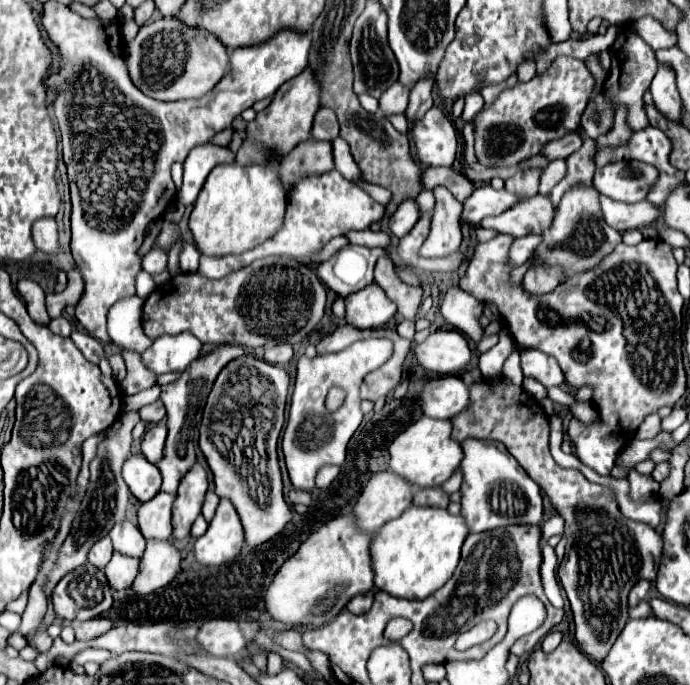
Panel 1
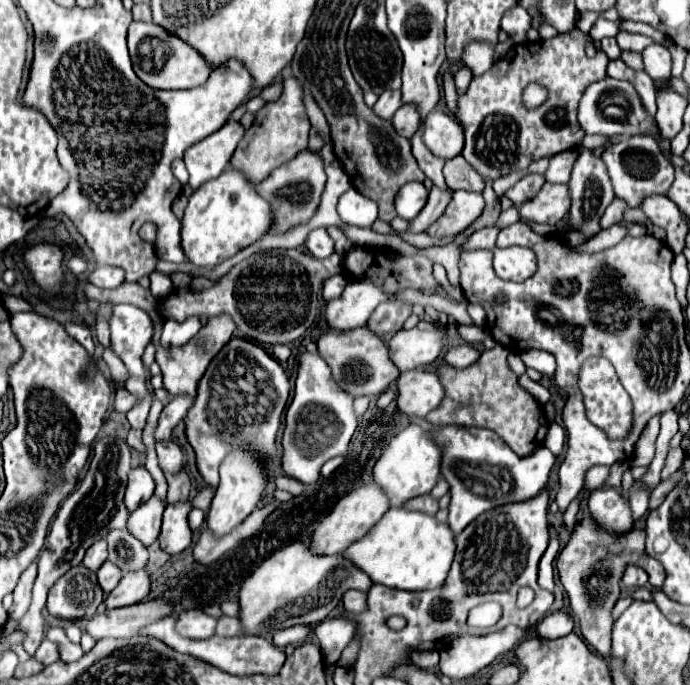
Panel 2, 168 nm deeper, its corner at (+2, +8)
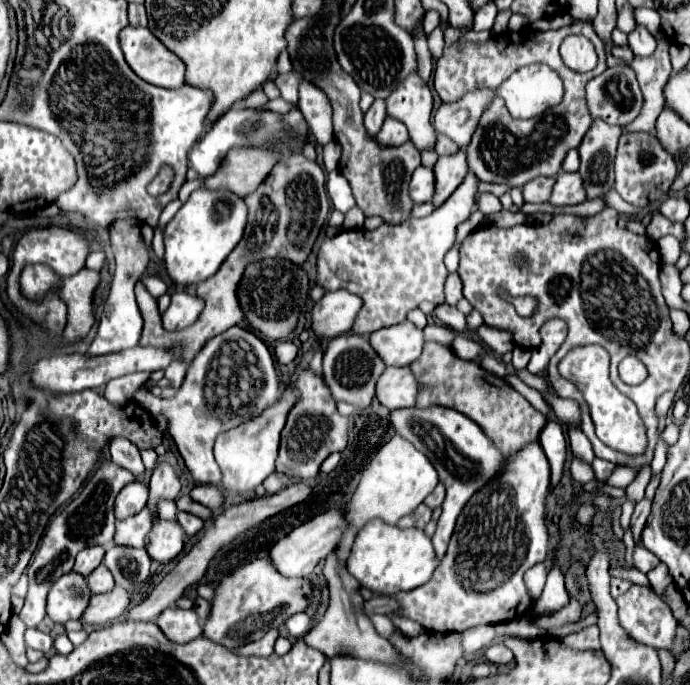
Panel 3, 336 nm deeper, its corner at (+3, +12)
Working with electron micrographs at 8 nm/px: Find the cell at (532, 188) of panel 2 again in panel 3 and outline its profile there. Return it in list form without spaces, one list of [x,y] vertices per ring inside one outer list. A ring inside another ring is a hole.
[[[540,176],[540,178],[526,182],[522,188],[524,200],[526,202],[540,202],[540,204],[548,202],[548,196],[552,192],[552,184],[554,184],[554,178],[546,178],[546,176]]]

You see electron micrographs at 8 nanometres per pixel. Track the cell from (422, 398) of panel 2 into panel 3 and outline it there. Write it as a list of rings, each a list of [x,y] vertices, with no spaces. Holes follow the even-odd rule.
[[[408,366],[386,368],[376,384],[378,400],[390,410],[416,406],[418,392],[420,392],[420,382]]]

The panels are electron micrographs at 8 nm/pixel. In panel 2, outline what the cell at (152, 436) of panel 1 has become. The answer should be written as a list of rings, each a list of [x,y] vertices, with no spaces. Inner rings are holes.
[[[165,440],[165,442],[157,442],[155,444],[157,450],[157,458],[159,458],[159,468],[163,472],[179,472],[183,466],[183,454],[181,448],[173,442],[173,440]]]

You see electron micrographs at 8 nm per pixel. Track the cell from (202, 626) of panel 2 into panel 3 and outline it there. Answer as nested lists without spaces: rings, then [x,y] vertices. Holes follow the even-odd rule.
[[[168,608],[168,612],[160,614],[160,620],[156,624],[174,642],[190,642],[204,632],[198,614],[184,608]]]

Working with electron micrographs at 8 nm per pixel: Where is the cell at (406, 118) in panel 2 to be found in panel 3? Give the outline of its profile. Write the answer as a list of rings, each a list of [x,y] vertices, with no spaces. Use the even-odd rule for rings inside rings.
[[[386,118],[380,132],[376,134],[376,138],[384,144],[384,146],[400,146],[408,140],[408,130],[404,128],[404,124],[400,120],[394,118]]]

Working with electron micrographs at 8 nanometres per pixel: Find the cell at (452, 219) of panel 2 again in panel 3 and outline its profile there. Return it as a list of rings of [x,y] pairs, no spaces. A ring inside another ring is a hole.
[[[468,172],[468,176],[456,188],[456,192],[438,210],[434,210],[426,218],[410,218],[398,226],[382,224],[380,228],[376,228],[372,232],[366,228],[342,230],[332,240],[328,240],[328,244],[322,244],[320,254],[318,254],[318,278],[316,278],[316,282],[322,284],[326,290],[346,288],[348,292],[360,294],[360,298],[364,300],[364,308],[356,316],[356,324],[352,326],[352,332],[360,332],[362,336],[372,334],[380,328],[404,322],[406,314],[410,310],[414,310],[424,300],[428,300],[432,304],[444,302],[444,280],[448,276],[448,270],[446,270],[442,260],[444,260],[444,254],[456,242],[458,224],[468,220],[470,214],[474,212],[476,188],[478,188],[478,180],[476,180],[476,176],[472,176],[472,172]]]

